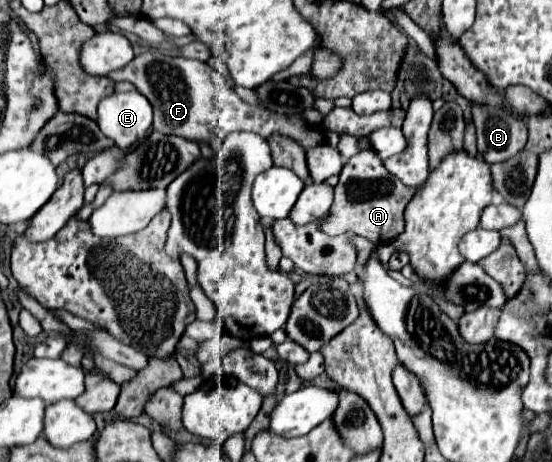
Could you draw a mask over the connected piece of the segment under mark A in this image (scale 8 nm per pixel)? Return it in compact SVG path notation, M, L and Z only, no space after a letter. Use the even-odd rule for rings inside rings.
M361 150L343 166L339 174L339 184L335 186L335 200L323 224L325 232L329 236L359 234L371 240L373 244L395 240L405 228L403 210L409 198L413 198L413 194L415 188L407 188L405 184L401 184L401 180L389 174L375 150Z

